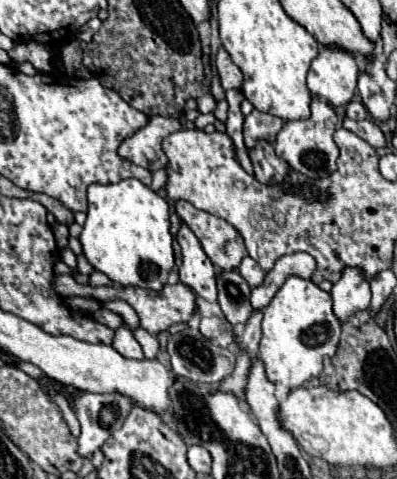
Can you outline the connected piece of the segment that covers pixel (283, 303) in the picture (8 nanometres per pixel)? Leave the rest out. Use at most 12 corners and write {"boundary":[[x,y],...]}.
{"boundary":[[289,277],[263,309],[271,383],[319,377],[339,345],[331,295]]}

